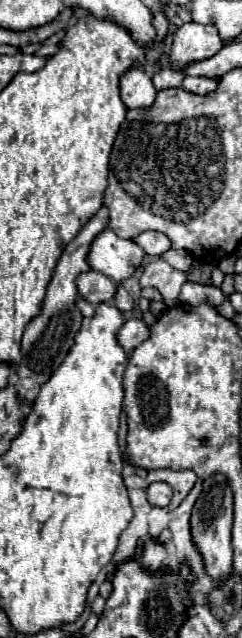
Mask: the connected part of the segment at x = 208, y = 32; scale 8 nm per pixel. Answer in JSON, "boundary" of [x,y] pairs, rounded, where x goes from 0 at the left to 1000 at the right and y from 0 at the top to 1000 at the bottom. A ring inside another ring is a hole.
{"boundary":[[[769,36],[719,52],[719,67],[702,80],[711,105],[760,108],[793,96],[835,96],[893,86],[926,74],[926,64],[901,55],[884,39]]]}

